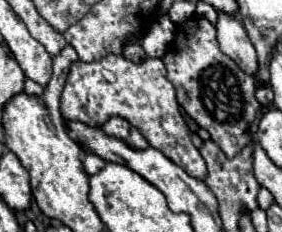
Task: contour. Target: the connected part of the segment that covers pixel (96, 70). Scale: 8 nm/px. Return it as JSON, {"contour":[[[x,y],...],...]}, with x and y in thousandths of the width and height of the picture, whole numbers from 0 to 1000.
{"contour":[[[383,233],[355,267],[270,267],[248,293],[213,422],[213,474],[227,517],[277,517],[312,543],[362,543],[383,500],[433,500],[496,560],[539,638],[582,655],[582,672],[652,724],[660,750],[723,776],[738,759],[723,681],[674,603],[674,560],[638,491],[617,405],[567,250],[518,250],[504,276],[475,276],[440,241]]]}

